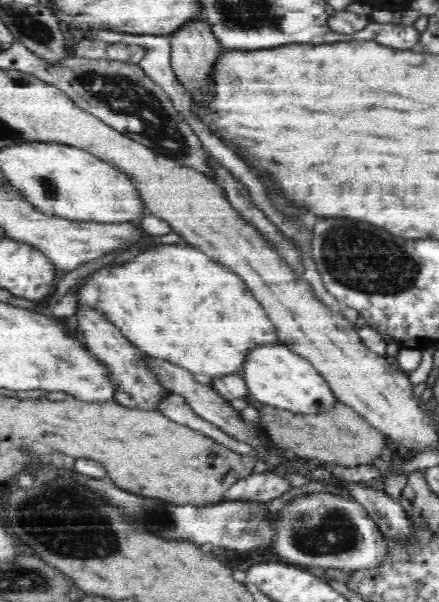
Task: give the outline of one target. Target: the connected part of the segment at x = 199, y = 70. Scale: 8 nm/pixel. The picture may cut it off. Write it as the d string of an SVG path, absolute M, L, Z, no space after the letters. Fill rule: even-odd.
M195 20L194 23L187 24L179 28L177 32L168 35L171 44L171 61L173 71L181 85L197 95L199 101L205 101L207 91L211 85L211 73L213 65L217 65L217 59L221 59L223 48L220 47L219 40L215 37L210 26L201 20Z

